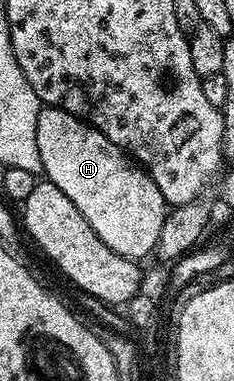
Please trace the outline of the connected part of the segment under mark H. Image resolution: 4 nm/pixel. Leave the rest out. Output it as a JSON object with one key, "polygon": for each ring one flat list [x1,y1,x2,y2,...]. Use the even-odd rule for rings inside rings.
{"polygon":[[42,109,39,124,37,125,37,139,39,140,39,156,43,160,44,177,53,182,55,188,59,188,59,192,63,192,63,196,67,196,67,200,71,200,71,204,75,204,75,208,79,208,79,212,83,212,83,220,87,220,87,224,91,224,91,228,95,228,95,236,99,236,99,240,103,240,103,244,107,244,107,248,111,248,111,252,115,252,123,258,142,260,141,258,147,257,148,254,152,255,156,251,159,232,163,232,163,220,167,213,167,203,163,192,159,192,159,188,151,180,151,176,145,173,140,165,134,164,124,150,120,150,118,146,111,144,111,140,107,140,107,136,103,136,103,132,99,132,94,126,89,125,88,121,76,118,66,110]]}

